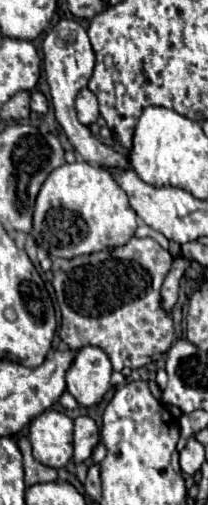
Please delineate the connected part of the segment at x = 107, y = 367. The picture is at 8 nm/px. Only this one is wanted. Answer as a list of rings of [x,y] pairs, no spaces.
[[[83,346],[77,350],[71,368],[65,374],[67,390],[81,406],[93,406],[111,388],[111,360],[97,346]]]

